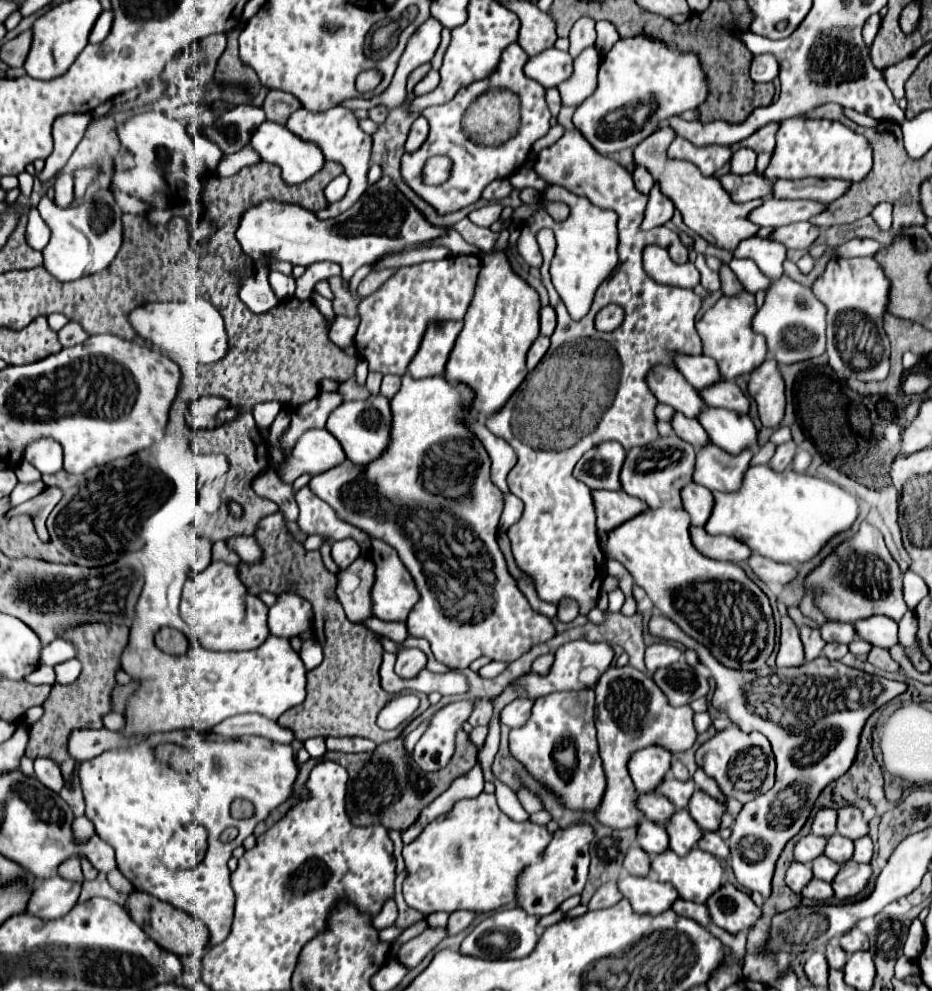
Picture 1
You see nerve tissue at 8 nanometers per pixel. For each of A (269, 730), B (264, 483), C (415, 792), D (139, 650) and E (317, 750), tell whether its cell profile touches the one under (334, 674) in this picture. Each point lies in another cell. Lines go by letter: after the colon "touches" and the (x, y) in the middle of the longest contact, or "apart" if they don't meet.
A: touches (288, 727)
B: touches (283, 516)
C: touches (390, 740)
D: touches (303, 697)
E: touches (315, 736)

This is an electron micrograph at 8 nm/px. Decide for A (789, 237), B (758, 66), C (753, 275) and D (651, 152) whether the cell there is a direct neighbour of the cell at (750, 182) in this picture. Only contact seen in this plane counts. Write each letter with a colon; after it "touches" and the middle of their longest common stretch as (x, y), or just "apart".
A: apart
B: apart
C: apart
D: touches (730, 196)

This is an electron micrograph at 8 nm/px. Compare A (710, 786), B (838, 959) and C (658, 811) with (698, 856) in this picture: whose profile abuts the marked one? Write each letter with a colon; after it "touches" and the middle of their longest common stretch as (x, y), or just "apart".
A: apart
B: apart
C: apart

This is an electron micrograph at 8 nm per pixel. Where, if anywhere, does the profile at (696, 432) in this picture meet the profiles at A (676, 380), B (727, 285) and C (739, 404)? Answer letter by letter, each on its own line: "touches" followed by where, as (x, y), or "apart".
A: touches (684, 414)
B: apart
C: apart

